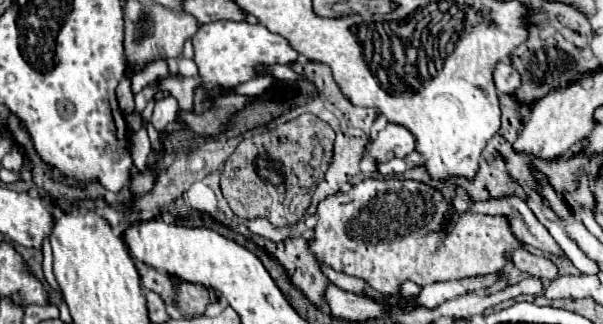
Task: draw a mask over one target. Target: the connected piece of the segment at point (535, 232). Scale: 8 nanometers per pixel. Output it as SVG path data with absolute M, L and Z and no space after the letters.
M458 186L454 204L458 210L474 210L474 212L484 212L484 214L504 212L504 216L508 216L508 220L512 220L512 228L516 228L516 236L520 236L520 240L524 240L526 244L530 244L534 248L540 248L542 252L564 258L562 248L556 244L556 240L550 236L550 232L536 220L536 216L526 206L526 202L514 194L478 202L478 200L472 200L468 196L468 192Z

